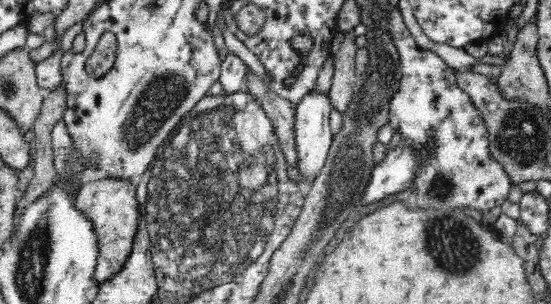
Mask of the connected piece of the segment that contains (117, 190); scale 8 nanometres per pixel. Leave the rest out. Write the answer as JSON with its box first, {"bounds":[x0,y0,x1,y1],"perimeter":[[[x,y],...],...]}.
{"bounds":[74,176,140,284],"perimeter":[[[103,176],[90,177],[79,188],[74,199],[74,208],[90,220],[96,233],[98,257],[92,278],[96,280],[96,283],[101,284],[118,273],[130,255],[140,217],[138,200],[136,200],[136,186],[130,180]]]}

